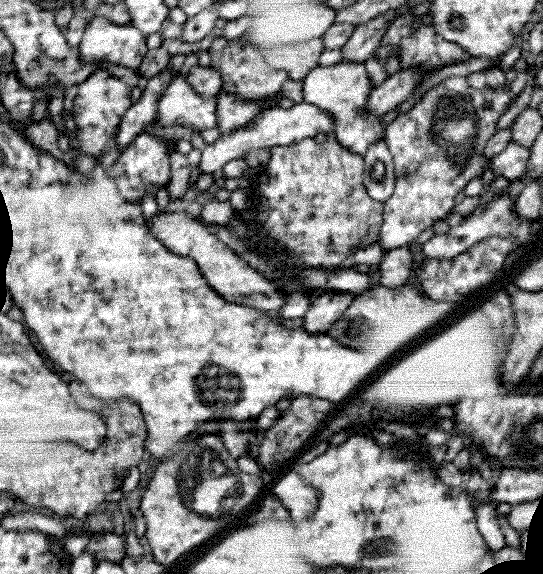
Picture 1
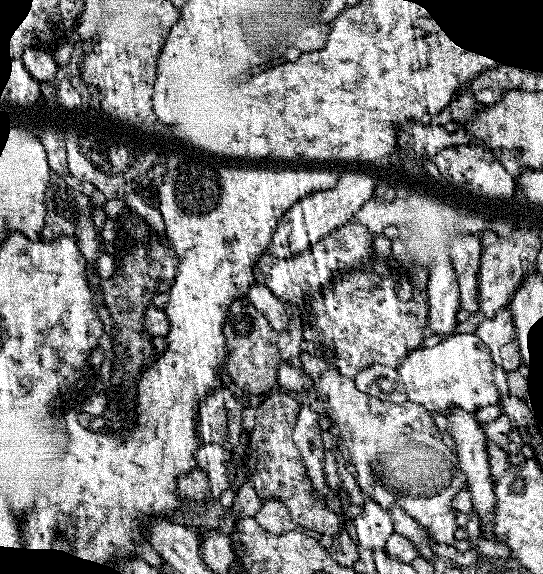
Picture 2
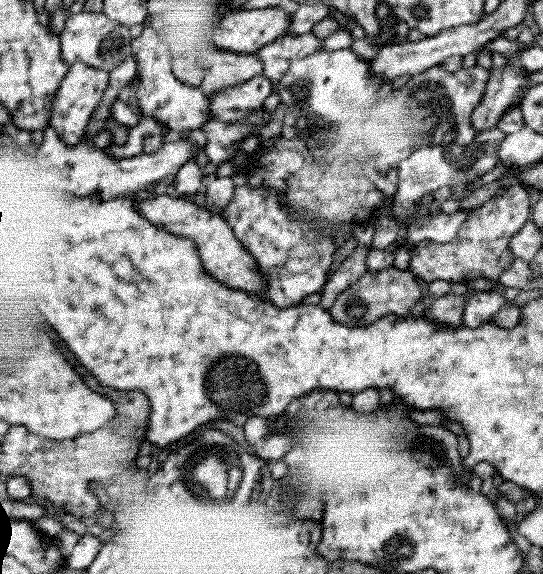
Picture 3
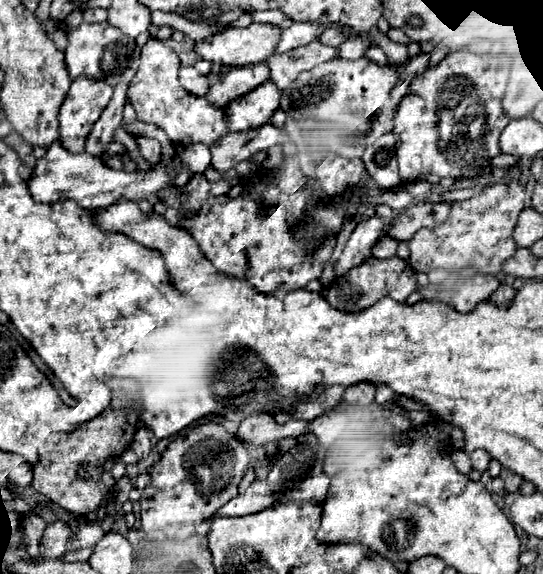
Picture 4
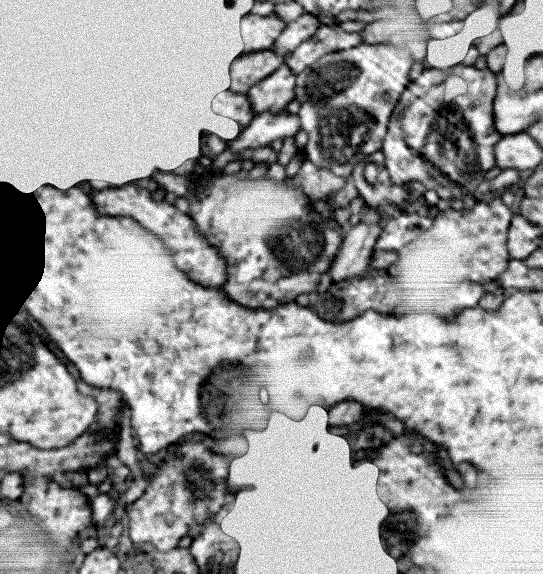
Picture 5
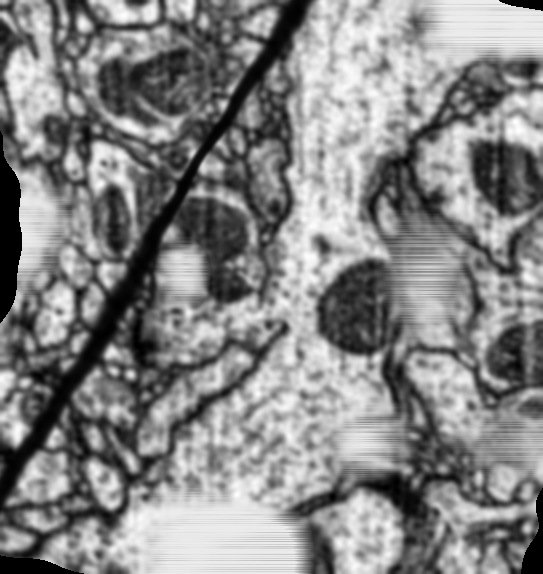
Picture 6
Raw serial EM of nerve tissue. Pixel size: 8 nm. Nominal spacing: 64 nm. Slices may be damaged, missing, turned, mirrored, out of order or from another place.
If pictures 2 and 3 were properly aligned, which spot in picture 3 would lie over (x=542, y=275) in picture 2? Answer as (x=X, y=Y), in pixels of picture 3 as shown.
(x=221, y=25)

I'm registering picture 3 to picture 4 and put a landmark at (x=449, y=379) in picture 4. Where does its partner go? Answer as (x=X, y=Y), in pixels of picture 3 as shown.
(x=452, y=391)

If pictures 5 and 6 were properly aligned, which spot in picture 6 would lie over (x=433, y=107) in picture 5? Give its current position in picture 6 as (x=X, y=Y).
(x=121, y=92)

